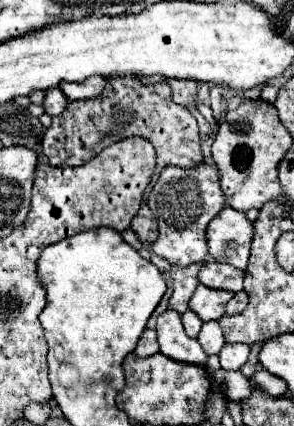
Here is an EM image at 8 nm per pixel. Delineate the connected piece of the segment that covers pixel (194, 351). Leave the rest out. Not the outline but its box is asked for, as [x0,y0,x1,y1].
[156,309,206,365]

